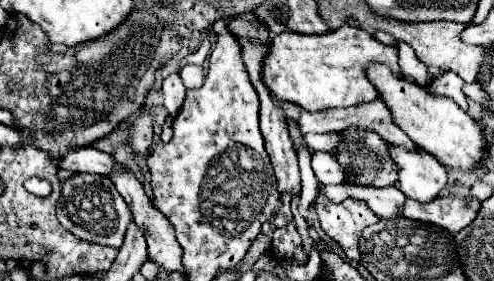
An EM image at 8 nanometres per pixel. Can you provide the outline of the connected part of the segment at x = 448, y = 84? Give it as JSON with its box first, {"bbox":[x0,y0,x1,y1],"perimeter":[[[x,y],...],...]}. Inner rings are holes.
{"bbox":[425,70,467,110],"perimeter":[[[451,70],[443,72],[437,80],[431,80],[431,84],[425,88],[427,88],[427,92],[431,92],[435,96],[453,98],[463,110],[467,110],[467,96],[463,94],[463,80],[455,72],[451,72]]]}

